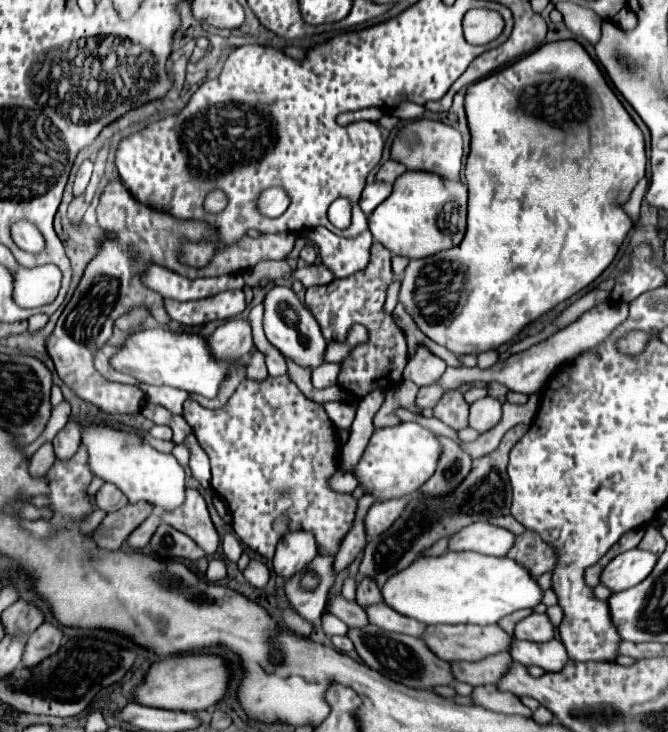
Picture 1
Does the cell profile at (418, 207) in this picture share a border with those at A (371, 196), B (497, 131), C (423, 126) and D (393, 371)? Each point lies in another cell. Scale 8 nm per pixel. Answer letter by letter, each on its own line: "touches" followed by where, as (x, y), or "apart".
A: touches (384, 200)
B: touches (464, 234)
C: touches (435, 174)
D: touches (384, 246)

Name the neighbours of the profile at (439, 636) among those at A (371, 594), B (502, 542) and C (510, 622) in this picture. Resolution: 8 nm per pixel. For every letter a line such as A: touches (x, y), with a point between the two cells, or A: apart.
A: apart
B: apart
C: touches (504, 630)

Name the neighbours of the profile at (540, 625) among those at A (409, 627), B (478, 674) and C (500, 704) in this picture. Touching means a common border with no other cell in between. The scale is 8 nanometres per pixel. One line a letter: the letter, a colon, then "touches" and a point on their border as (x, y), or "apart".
A: apart
B: apart
C: apart

